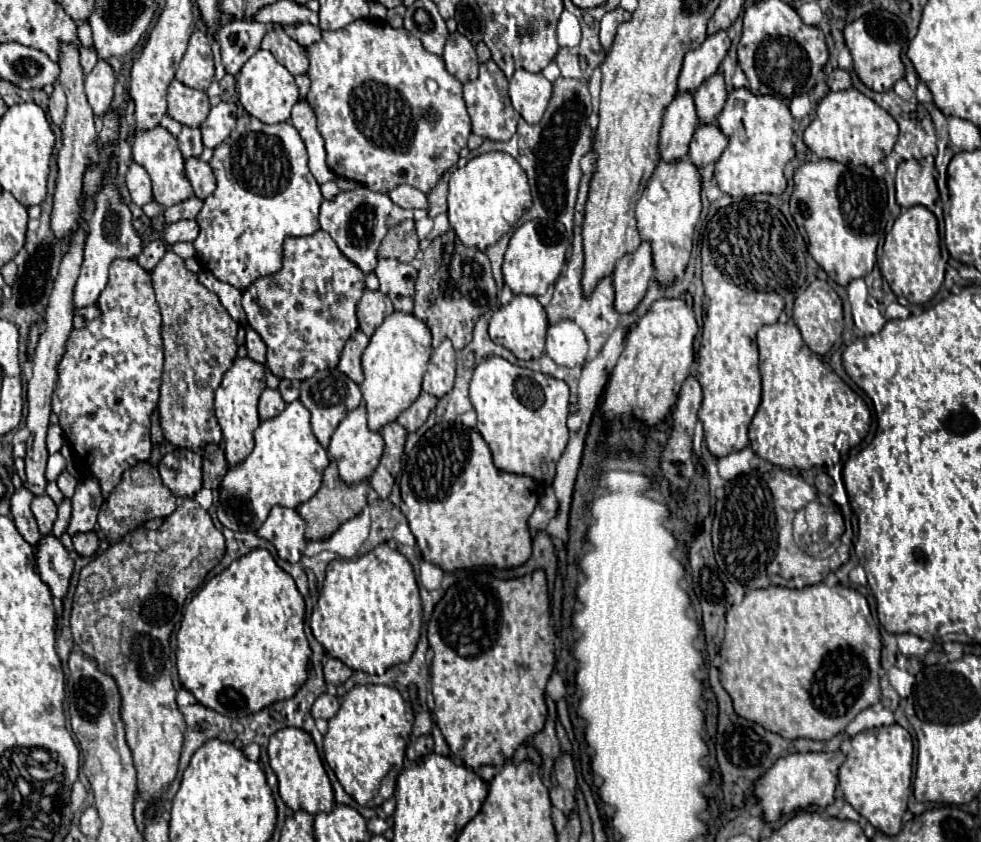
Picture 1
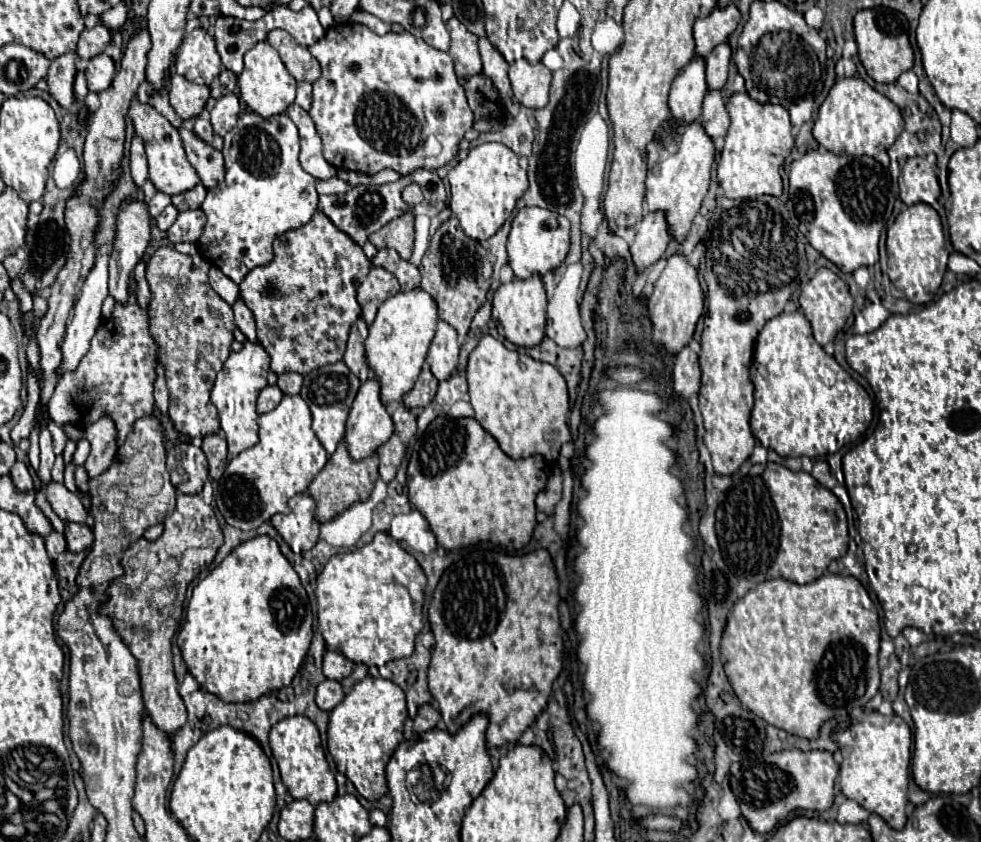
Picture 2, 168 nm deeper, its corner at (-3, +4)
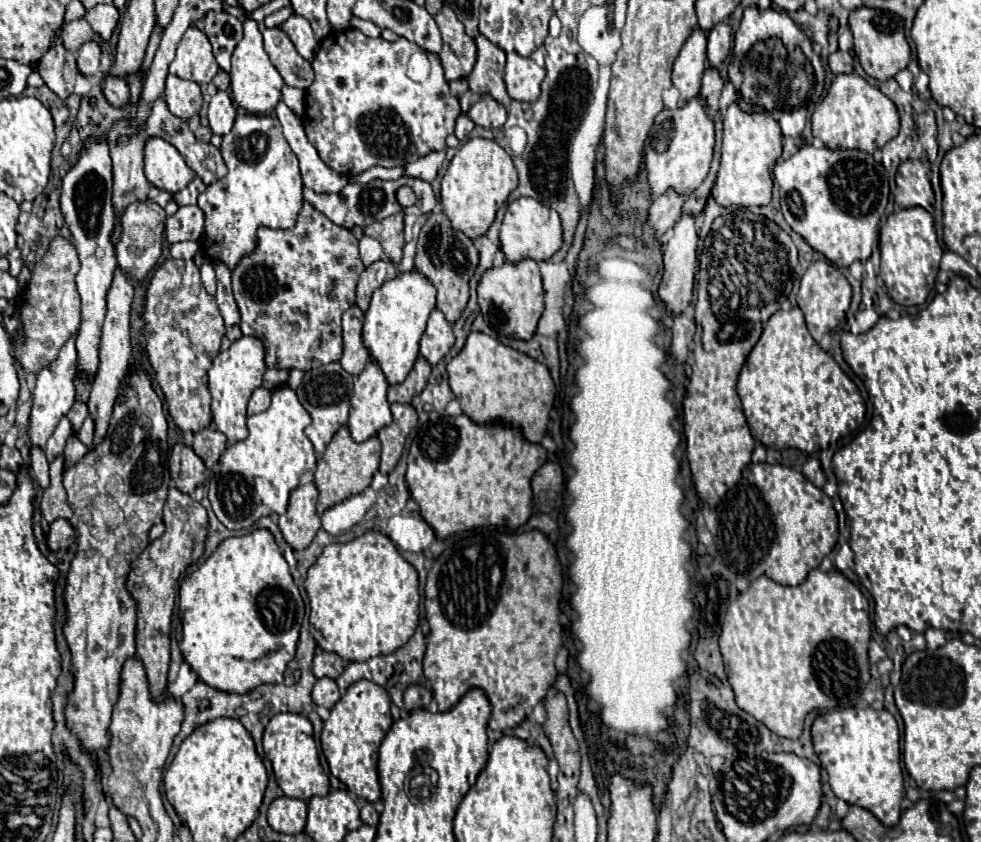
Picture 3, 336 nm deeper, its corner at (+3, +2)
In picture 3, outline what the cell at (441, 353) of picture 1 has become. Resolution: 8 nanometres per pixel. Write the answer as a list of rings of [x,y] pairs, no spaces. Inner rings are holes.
[[[432,310],[426,332],[420,340],[420,354],[434,366],[450,352],[452,346],[454,346],[454,334],[450,322],[446,322],[440,310]]]

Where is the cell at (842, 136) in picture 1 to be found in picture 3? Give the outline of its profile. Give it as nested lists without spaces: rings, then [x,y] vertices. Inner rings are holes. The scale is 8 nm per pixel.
[[[838,74],[820,102],[816,112],[812,114],[812,134],[820,138],[832,150],[848,150],[858,148],[868,154],[874,154],[888,140],[898,134],[900,120],[896,104],[884,96],[876,86],[870,86],[860,74]]]

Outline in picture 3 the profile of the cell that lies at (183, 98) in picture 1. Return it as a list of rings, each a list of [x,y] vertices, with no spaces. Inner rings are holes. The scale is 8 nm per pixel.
[[[168,74],[166,78],[166,104],[170,112],[182,120],[190,120],[192,116],[198,116],[202,108],[202,92],[196,82],[182,80],[174,74]]]

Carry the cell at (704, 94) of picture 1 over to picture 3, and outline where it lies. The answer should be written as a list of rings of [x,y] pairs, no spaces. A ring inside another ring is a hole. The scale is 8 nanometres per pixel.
[[[728,22],[716,24],[708,32],[708,64],[716,68],[728,56],[730,44],[732,44],[732,28],[730,28],[730,24]]]

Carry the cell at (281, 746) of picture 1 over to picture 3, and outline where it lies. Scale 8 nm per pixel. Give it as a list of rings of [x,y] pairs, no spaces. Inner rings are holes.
[[[282,712],[270,718],[264,730],[264,754],[272,762],[276,782],[286,796],[308,802],[312,796],[324,796],[330,792],[328,776],[324,774],[318,760],[318,748],[312,736],[312,722],[302,714]]]

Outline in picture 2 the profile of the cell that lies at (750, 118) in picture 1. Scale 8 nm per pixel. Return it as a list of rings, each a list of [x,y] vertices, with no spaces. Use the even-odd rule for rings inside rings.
[[[738,92],[738,94],[730,96],[726,110],[730,114],[730,128],[726,134],[724,150],[720,154],[720,162],[718,162],[718,180],[720,180],[724,194],[728,198],[756,198],[762,194],[780,196],[782,194],[780,166],[794,148],[792,122],[790,122],[788,110],[780,104],[758,104],[756,100],[750,100],[750,96],[746,96],[746,92]]]

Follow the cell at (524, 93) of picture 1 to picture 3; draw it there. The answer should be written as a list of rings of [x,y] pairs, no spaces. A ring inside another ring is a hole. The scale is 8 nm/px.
[[[516,52],[508,54],[504,66],[504,82],[510,98],[520,102],[534,102],[540,96],[540,82],[544,80],[544,76],[546,70],[532,58],[518,56]]]

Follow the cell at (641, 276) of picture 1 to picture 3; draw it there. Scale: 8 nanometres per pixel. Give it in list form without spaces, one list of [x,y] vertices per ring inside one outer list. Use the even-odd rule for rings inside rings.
[[[666,190],[652,202],[648,224],[656,230],[656,236],[662,236],[668,228],[676,224],[676,220],[682,214],[682,204],[684,196],[676,194],[676,190]]]

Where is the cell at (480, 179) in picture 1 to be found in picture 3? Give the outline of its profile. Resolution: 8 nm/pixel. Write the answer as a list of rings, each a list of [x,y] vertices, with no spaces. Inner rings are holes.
[[[468,138],[468,142],[460,146],[456,156],[450,160],[442,178],[442,212],[448,216],[454,230],[464,232],[468,238],[478,238],[490,228],[498,208],[506,204],[508,194],[516,188],[516,184],[516,168],[504,148],[488,138]]]

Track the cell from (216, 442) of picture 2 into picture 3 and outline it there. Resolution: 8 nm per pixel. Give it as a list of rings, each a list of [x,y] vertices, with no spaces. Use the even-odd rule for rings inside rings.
[[[212,426],[198,430],[194,434],[192,450],[202,458],[206,468],[212,468],[218,462],[218,458],[222,456],[222,452],[226,450],[226,436]]]

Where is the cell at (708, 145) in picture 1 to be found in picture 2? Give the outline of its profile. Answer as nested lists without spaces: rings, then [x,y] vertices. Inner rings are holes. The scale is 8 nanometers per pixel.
[[[710,90],[704,98],[704,106],[702,106],[702,116],[698,120],[702,124],[702,128],[706,130],[706,134],[710,138],[724,138],[730,126],[730,118],[728,112],[724,108],[724,100],[722,100],[722,92],[718,90]]]

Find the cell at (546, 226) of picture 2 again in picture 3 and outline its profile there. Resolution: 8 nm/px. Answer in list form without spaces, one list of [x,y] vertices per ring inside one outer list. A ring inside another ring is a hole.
[[[528,196],[516,198],[506,208],[506,216],[500,228],[500,244],[510,262],[520,262],[522,258],[532,258],[536,262],[552,258],[562,246],[562,226],[558,212]]]

